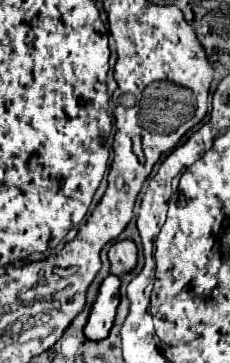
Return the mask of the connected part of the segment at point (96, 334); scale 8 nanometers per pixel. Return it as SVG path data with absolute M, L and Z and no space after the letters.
M109 274L101 288L99 288L99 296L97 302L91 308L87 326L85 326L85 336L89 340L103 340L107 338L111 326L113 326L113 318L115 318L115 310L119 306L119 286L121 280L113 274Z

